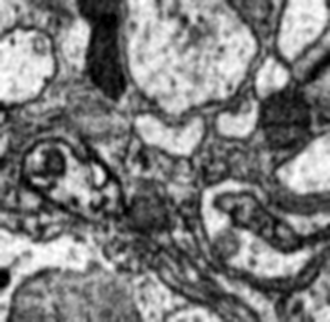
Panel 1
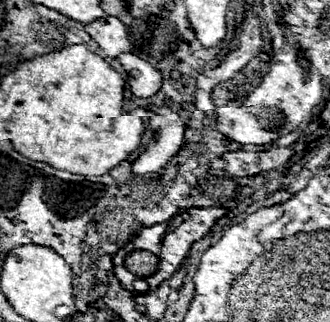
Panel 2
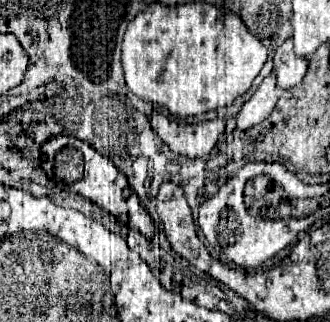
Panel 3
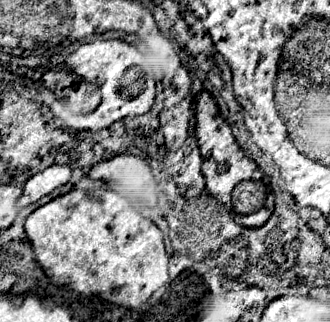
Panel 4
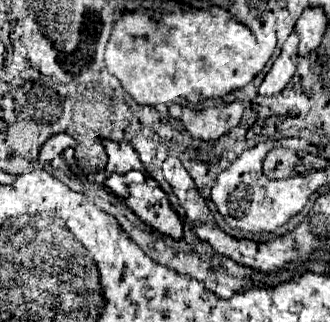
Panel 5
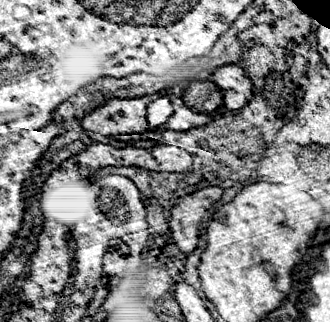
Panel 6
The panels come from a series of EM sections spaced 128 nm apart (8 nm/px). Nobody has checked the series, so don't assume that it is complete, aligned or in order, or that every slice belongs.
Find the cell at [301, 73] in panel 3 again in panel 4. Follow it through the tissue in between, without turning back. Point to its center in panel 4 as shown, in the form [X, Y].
[0, 202]

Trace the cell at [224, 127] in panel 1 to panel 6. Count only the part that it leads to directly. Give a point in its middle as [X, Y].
[198, 320]

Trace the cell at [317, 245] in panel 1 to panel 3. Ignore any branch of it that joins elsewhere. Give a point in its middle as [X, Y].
[248, 241]

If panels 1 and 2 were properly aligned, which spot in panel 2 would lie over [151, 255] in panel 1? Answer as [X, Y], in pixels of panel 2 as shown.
[270, 198]

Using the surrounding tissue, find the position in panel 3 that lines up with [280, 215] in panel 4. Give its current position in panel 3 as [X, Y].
[38, 161]

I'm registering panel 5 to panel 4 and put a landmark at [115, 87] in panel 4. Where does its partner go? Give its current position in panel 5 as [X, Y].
[250, 200]

